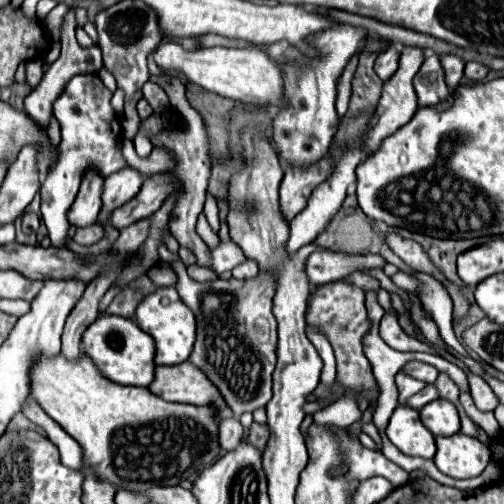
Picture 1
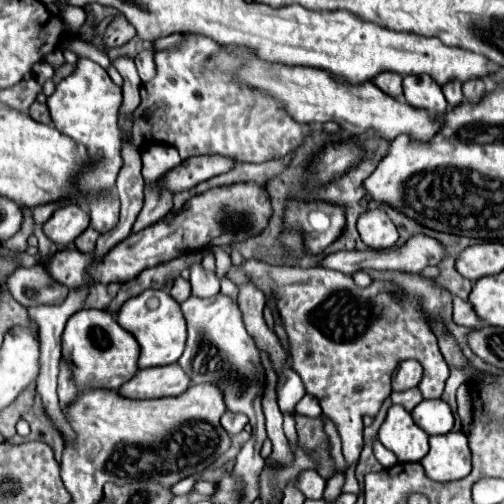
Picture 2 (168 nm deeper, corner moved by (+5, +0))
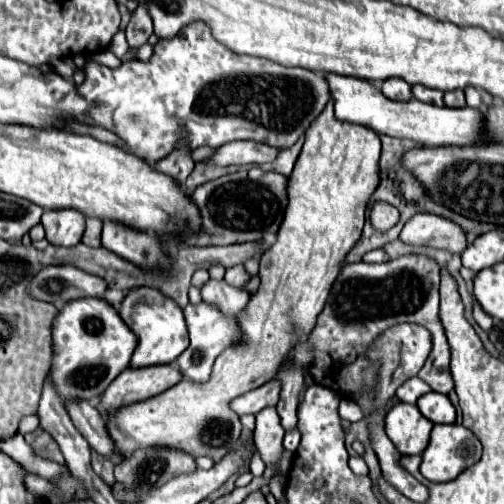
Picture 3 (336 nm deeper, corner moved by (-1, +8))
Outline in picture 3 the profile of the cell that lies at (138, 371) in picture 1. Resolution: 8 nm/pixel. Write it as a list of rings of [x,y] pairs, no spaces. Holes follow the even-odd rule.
[[[98,298],[68,302],[52,322],[52,364],[48,372],[50,384],[62,398],[62,404],[100,396],[108,384],[128,368],[136,344],[136,336],[108,302]]]

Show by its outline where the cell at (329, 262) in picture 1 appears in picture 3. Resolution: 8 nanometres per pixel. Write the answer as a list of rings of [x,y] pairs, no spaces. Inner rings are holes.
[[[418,212],[412,216],[404,226],[400,240],[414,246],[446,248],[458,254],[466,248],[466,232],[456,222],[432,212]]]

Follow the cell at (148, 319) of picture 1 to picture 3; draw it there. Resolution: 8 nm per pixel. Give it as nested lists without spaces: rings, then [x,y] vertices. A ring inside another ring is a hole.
[[[142,286],[142,288],[130,292],[122,300],[120,318],[138,336],[138,346],[136,346],[132,360],[130,360],[130,366],[134,366],[134,368],[156,366],[156,364],[172,364],[186,350],[188,332],[186,332],[182,308],[178,304],[174,304],[168,296],[164,296],[158,288]]]

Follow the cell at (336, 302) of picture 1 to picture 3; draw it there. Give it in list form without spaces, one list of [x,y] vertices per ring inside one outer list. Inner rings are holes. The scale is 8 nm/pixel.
[[[406,254],[384,264],[344,264],[336,278],[324,310],[318,314],[316,328],[308,340],[294,348],[294,362],[308,368],[314,382],[336,390],[350,398],[364,391],[372,392],[376,385],[378,366],[366,360],[366,348],[378,334],[400,322],[416,322],[430,330],[434,348],[418,376],[440,394],[454,390],[450,374],[450,346],[444,326],[438,316],[438,286],[440,266],[424,254]]]

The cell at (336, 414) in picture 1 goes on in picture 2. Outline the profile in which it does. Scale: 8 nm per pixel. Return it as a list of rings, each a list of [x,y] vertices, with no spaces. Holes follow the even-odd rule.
[[[304,470],[298,476],[298,488],[306,494],[306,498],[322,498],[326,480],[316,470]]]

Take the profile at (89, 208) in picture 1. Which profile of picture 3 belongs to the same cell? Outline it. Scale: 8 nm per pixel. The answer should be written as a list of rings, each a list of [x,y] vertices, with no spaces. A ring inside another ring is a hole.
[[[50,210],[42,216],[46,240],[54,246],[76,246],[84,234],[84,216],[76,210]]]

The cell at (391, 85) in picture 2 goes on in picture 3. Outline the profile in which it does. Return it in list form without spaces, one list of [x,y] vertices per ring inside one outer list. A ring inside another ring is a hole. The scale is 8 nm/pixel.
[[[384,80],[382,94],[388,96],[390,100],[410,100],[412,98],[410,84],[406,84],[404,80]]]

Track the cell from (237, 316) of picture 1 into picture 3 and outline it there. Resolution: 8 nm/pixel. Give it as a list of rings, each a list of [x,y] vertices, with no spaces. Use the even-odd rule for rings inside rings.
[[[202,302],[198,306],[188,304],[184,308],[184,316],[186,316],[186,324],[188,324],[190,346],[176,358],[176,364],[178,364],[184,380],[190,380],[190,382],[208,382],[216,356],[220,356],[228,346],[232,346],[234,342],[240,340],[240,330],[236,326],[236,318],[222,316],[218,312],[218,308],[214,308],[214,306],[206,304],[206,302]]]

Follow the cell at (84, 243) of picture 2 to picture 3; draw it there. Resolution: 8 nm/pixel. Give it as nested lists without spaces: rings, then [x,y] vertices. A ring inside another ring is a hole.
[[[86,218],[86,230],[84,230],[82,242],[86,246],[98,248],[100,246],[100,234],[102,234],[102,222],[98,218]]]

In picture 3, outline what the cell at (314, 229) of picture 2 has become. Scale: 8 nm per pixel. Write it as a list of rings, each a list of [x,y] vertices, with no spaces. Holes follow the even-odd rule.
[[[330,100],[324,112],[310,124],[306,130],[306,142],[296,160],[294,172],[288,182],[288,208],[284,222],[278,230],[278,240],[270,246],[260,258],[260,288],[250,296],[246,308],[238,316],[238,328],[242,330],[242,340],[226,348],[214,362],[212,378],[206,384],[190,384],[188,380],[178,382],[170,390],[148,398],[138,404],[120,408],[116,414],[108,416],[108,432],[116,444],[116,450],[124,456],[130,456],[136,448],[142,446],[168,446],[190,452],[192,456],[212,456],[216,462],[234,448],[240,438],[240,418],[230,408],[230,402],[236,396],[242,396],[248,390],[254,390],[268,380],[276,378],[278,372],[294,362],[294,346],[310,334],[316,324],[316,316],[322,312],[324,302],[330,294],[330,288],[340,274],[342,262],[350,248],[358,242],[362,226],[366,222],[366,206],[370,196],[380,184],[378,174],[380,160],[380,136],[362,124],[338,120],[334,116],[334,102]]]

